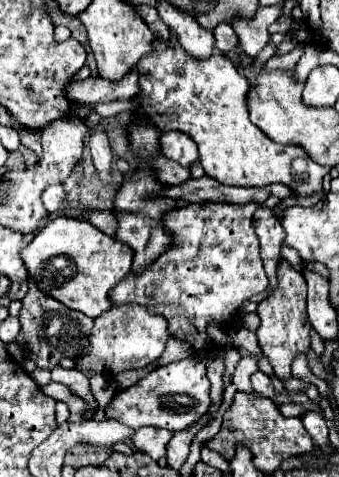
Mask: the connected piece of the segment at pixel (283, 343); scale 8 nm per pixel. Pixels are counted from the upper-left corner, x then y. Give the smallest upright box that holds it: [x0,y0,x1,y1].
[255,264,311,382]

